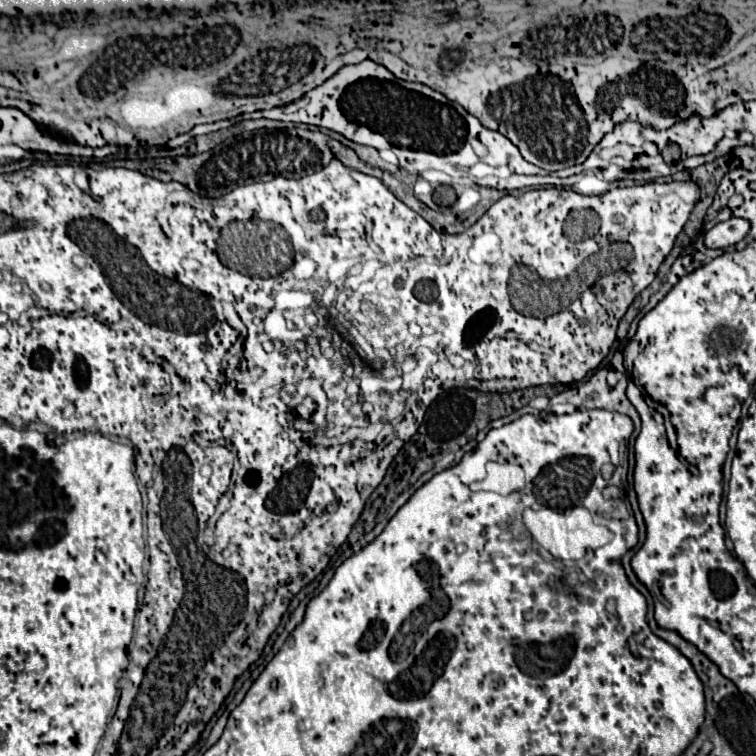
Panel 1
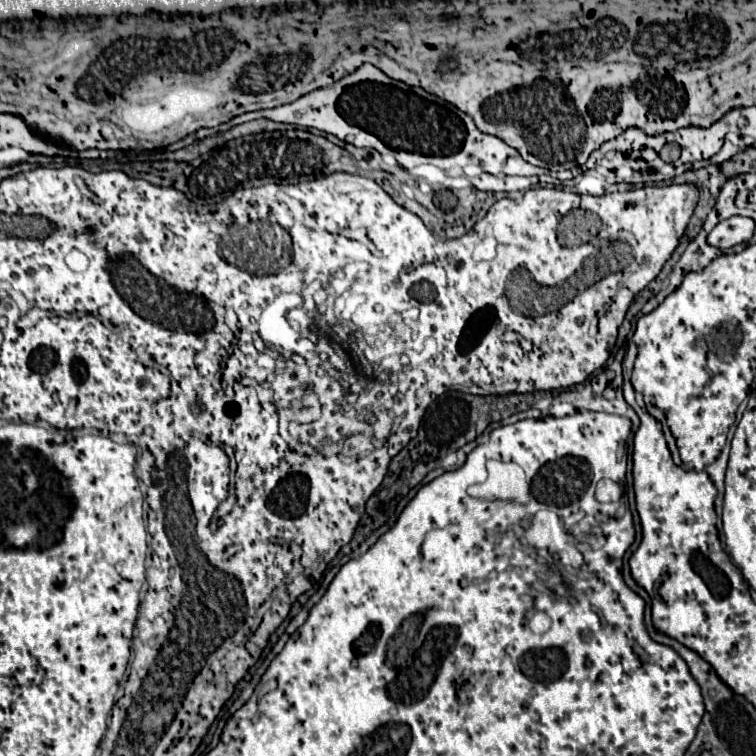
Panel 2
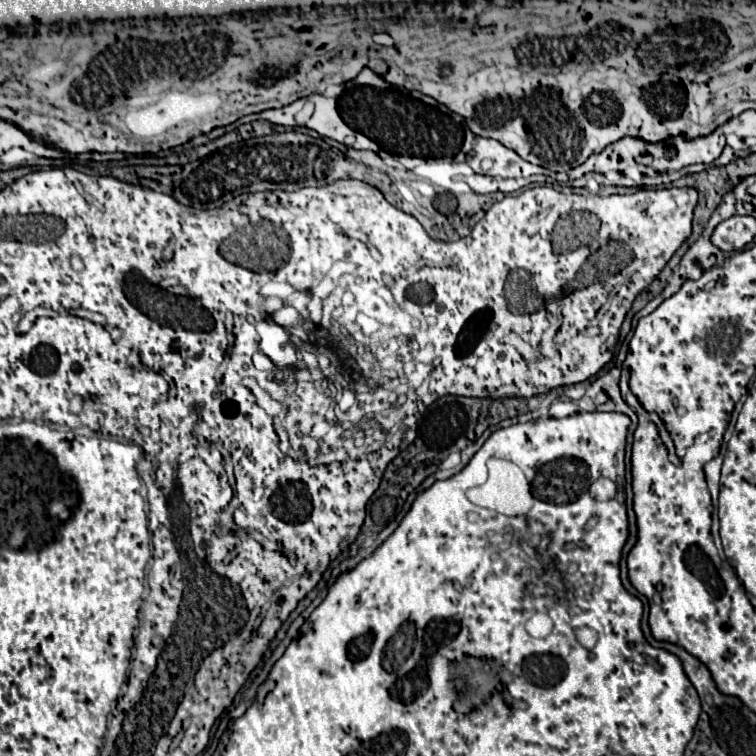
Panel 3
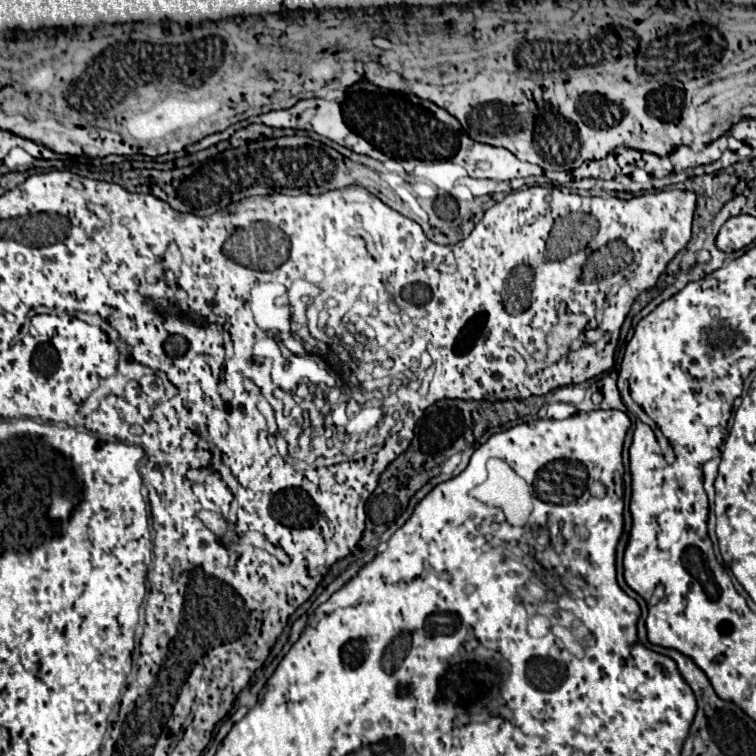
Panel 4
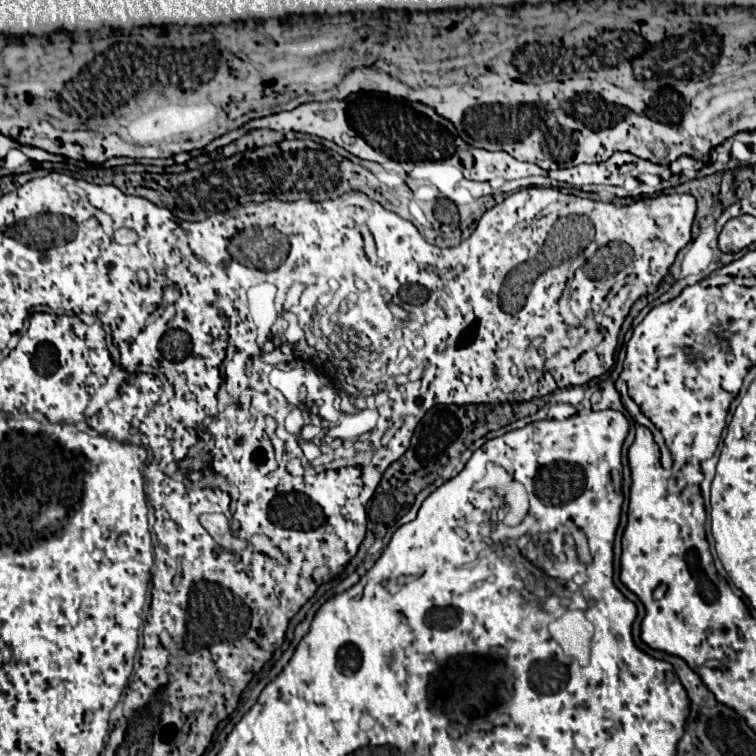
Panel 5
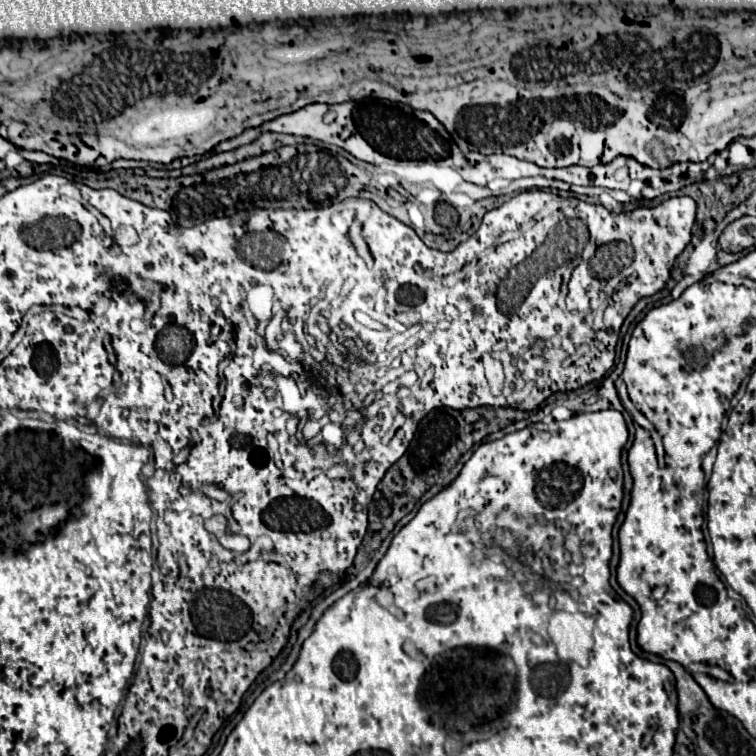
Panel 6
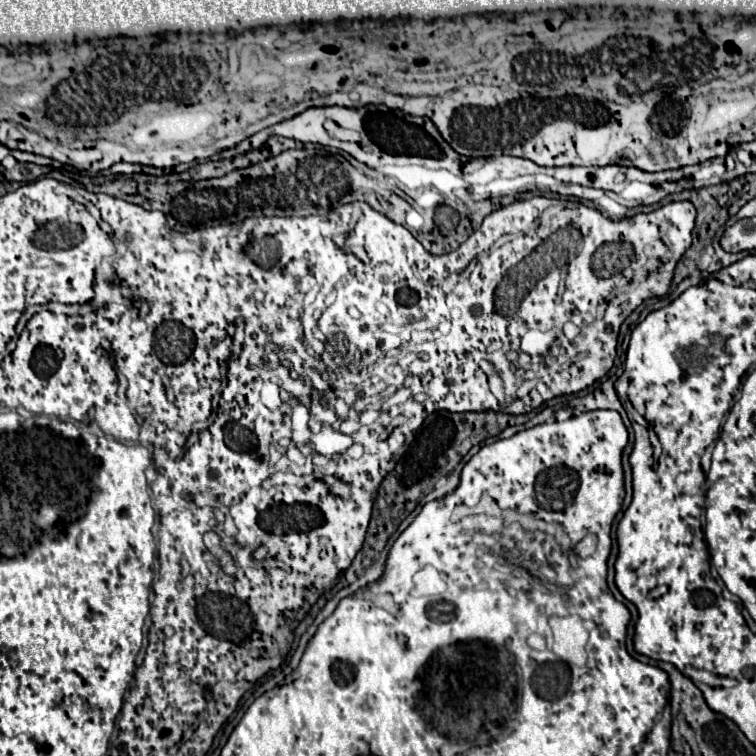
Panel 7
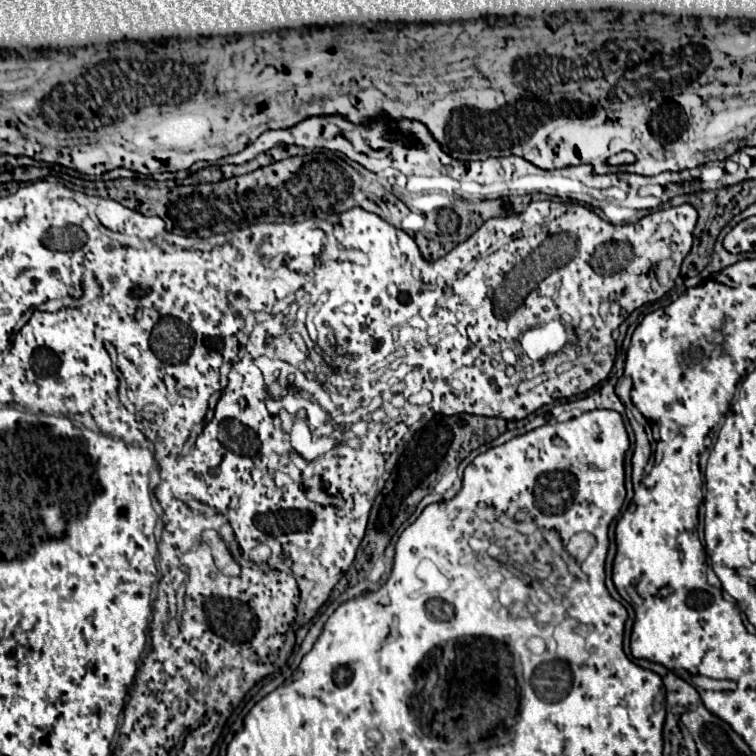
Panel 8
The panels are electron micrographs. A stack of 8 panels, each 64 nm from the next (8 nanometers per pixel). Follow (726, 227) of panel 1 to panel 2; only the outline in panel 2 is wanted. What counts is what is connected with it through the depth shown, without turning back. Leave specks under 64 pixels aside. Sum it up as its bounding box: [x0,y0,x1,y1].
[708,216,754,250]

